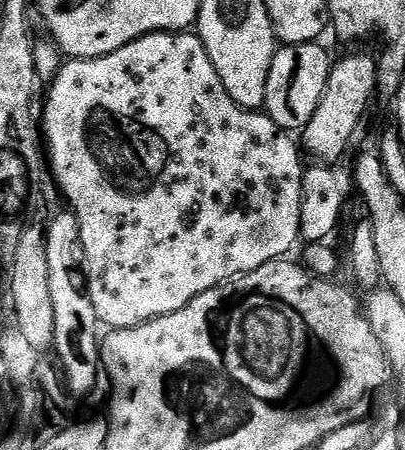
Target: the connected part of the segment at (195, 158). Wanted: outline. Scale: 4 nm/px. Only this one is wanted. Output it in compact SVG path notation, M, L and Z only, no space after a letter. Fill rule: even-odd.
M158 31L100 59L73 59L64 62L54 79L50 80L49 87L51 92L47 95L47 108L41 111L41 131L49 148L49 171L55 174L67 198L66 206L80 222L81 241L84 243L85 288L96 307L100 324L107 326L108 323L111 329L140 327L151 319L177 313L177 309L185 309L189 301L201 297L206 291L261 269L261 265L272 263L275 259L290 256L291 246L300 242L305 170L305 163L299 160L300 144L296 140L295 144L291 140L294 138L282 131L262 110L250 111L229 97L198 34Z

